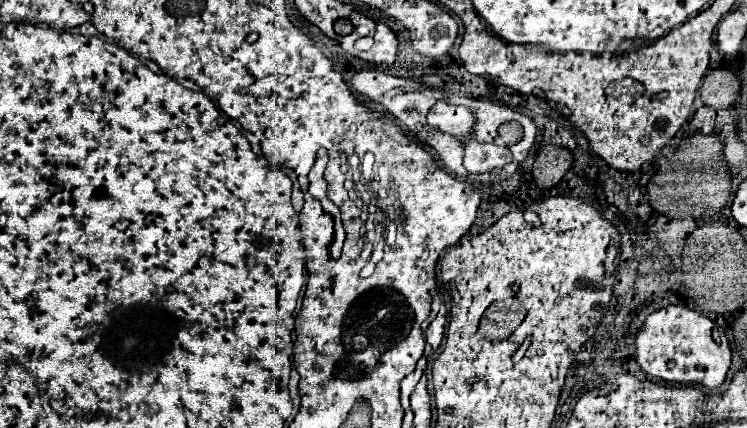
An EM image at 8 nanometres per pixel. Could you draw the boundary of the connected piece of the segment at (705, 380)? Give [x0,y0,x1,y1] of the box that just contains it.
[635,306,731,388]

